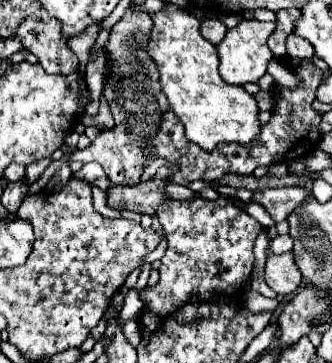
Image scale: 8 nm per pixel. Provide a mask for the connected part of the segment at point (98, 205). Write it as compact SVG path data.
M91 185L93 205L95 210L101 215L109 218L120 218L121 212L116 209L111 209L107 206L106 192L98 188L97 186Z

